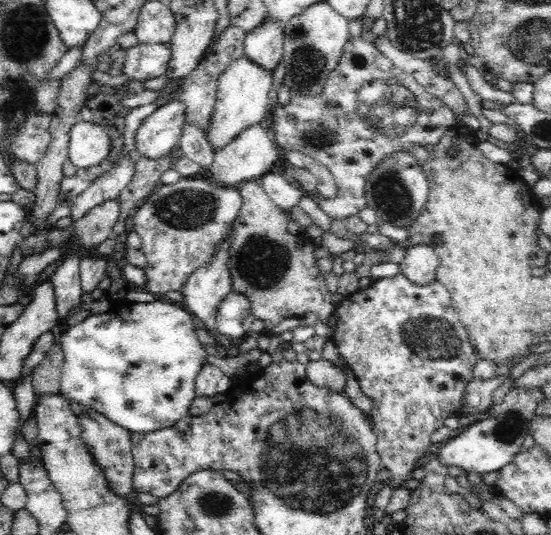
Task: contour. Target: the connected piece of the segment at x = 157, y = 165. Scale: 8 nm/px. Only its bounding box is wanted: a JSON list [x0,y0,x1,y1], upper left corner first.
[110,145,184,238]

